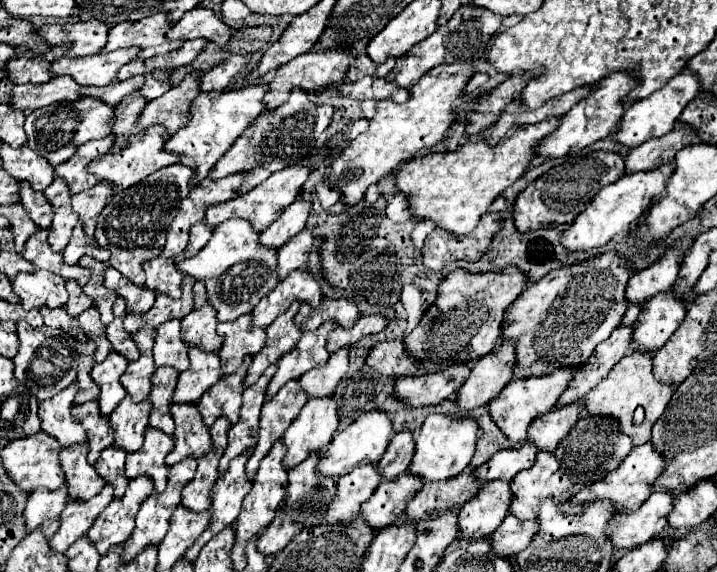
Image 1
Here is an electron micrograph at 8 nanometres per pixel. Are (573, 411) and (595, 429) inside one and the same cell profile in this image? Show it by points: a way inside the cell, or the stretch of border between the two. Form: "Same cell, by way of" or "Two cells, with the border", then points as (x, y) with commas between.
Two cells, with the border (557, 449), (558, 447), (560, 447), (560, 443), (569, 435), (569, 432), (572, 431), (572, 429), (575, 427), (575, 424), (580, 420), (580, 417)

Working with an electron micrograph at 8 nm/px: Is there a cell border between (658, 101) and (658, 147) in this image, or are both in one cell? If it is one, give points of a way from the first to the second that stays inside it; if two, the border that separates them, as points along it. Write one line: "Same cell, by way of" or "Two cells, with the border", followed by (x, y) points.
Two cells, with the border (630, 149), (637, 148), (637, 146), (653, 138), (660, 138), (678, 126)

